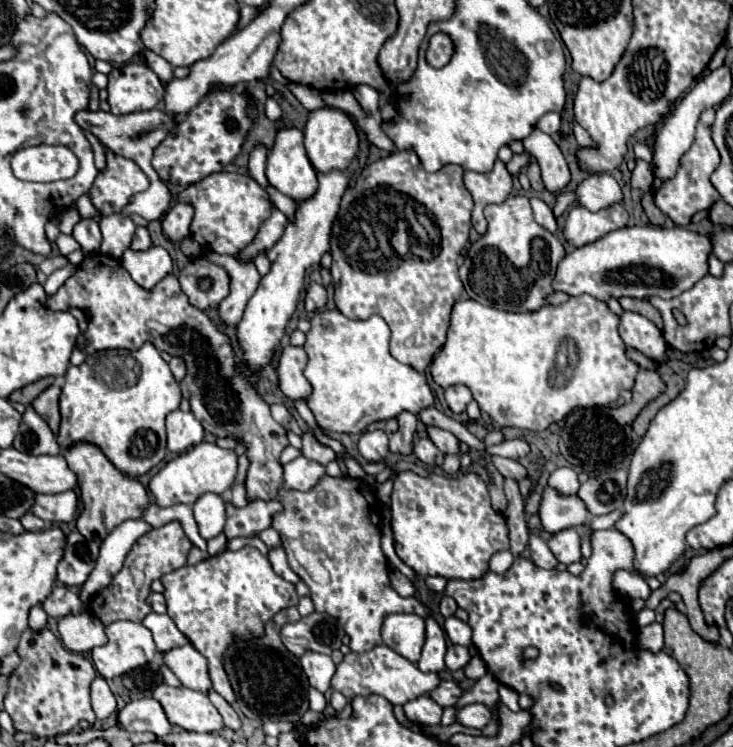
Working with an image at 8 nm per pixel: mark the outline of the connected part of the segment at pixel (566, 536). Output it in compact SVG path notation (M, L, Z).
M566 528L566 530L552 534L552 538L548 540L548 546L550 546L552 554L556 556L556 560L562 564L572 564L582 558L580 536L578 536L576 528Z

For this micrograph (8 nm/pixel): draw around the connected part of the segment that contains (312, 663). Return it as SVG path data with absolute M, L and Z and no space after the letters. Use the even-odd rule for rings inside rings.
M304 652L304 656L300 656L300 664L308 676L310 686L314 686L320 692L330 690L330 680L336 672L336 664L330 656L318 652Z

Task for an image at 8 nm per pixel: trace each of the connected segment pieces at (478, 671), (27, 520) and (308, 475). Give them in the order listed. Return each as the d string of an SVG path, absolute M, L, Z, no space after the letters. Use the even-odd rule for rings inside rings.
M474 656L466 666L464 666L464 674L470 680L478 680L486 674L486 664L480 660L480 656Z
M24 514L24 516L22 516L22 526L24 526L26 530L34 532L34 530L44 530L48 524L46 524L44 520L40 520L38 516L34 516L34 514Z
M298 456L296 460L288 462L284 466L284 480L282 480L282 488L292 488L292 490L300 490L306 492L310 490L322 476L326 474L326 468L304 458Z

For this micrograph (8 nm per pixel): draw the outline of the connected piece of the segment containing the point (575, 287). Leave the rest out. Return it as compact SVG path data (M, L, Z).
M628 226L600 240L576 248L566 254L556 268L552 280L554 292L568 296L590 294L596 300L610 298L674 298L684 290L690 290L708 272L708 256L712 242L708 236L690 232L684 228L662 228L662 226Z

